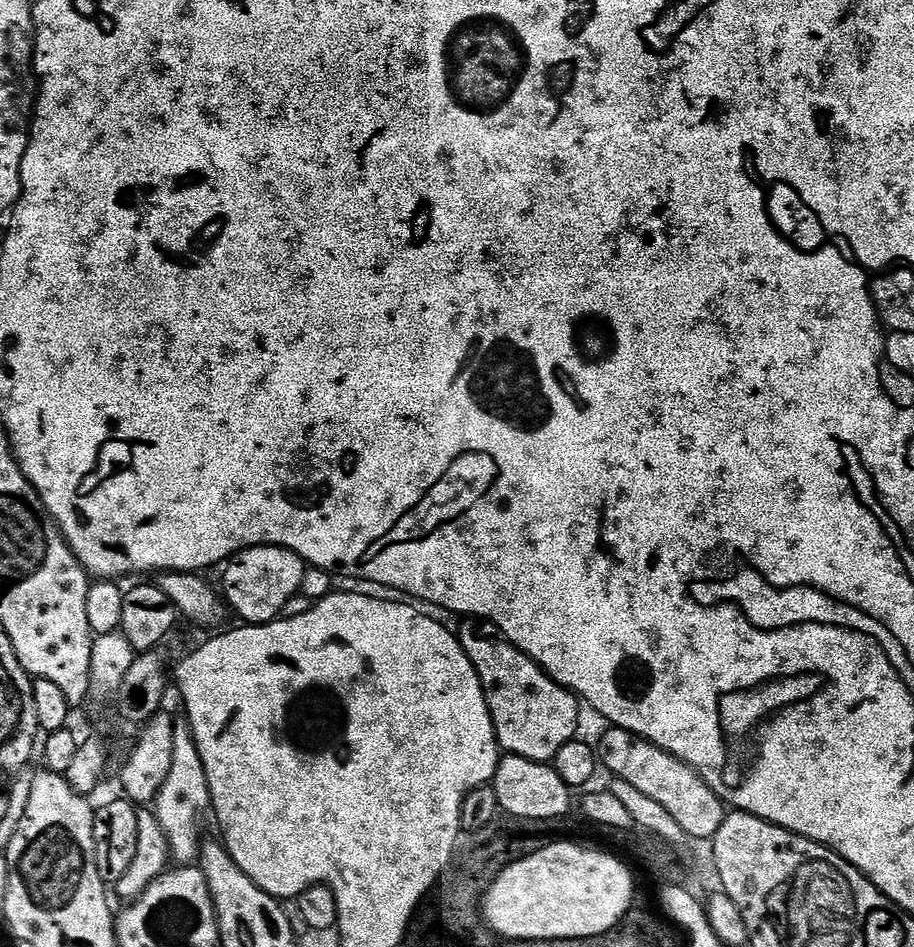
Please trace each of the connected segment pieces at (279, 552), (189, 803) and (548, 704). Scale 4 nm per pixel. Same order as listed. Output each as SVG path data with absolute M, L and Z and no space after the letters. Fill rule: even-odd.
M273 544L247 548L237 552L223 569L223 599L231 611L233 608L244 619L241 621L248 624L268 624L271 620L277 619L286 602L299 593L305 567L301 556Z
M180 722L174 727L174 758L170 762L170 778L162 782L162 790L158 790L154 801L154 811L157 822L161 824L166 838L169 840L171 859L177 865L188 866L200 855L202 839L200 840L200 812L208 812L212 807L212 795L206 778L206 766L202 766L202 754L198 754L198 746L192 737L192 729L187 723Z
M464 622L461 624L464 625L458 628L458 639L482 682L486 706L490 710L492 725L496 731L497 744L505 753L521 756L527 760L555 761L558 750L562 750L562 746L566 746L566 742L577 739L576 727L580 724L581 701L567 688L553 682L525 652L519 652L514 645L503 639L491 640L490 637L483 636L475 628L475 626L477 627L475 623Z

